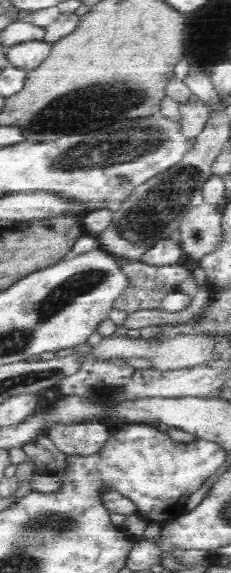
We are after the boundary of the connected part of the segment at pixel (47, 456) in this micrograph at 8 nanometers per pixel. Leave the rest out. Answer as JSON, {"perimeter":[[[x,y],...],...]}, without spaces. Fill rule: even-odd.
{"perimeter":[[[45,433],[35,434],[29,441],[23,442],[21,449],[35,463],[35,469],[43,473],[59,476],[69,471],[69,456],[59,450]]]}

